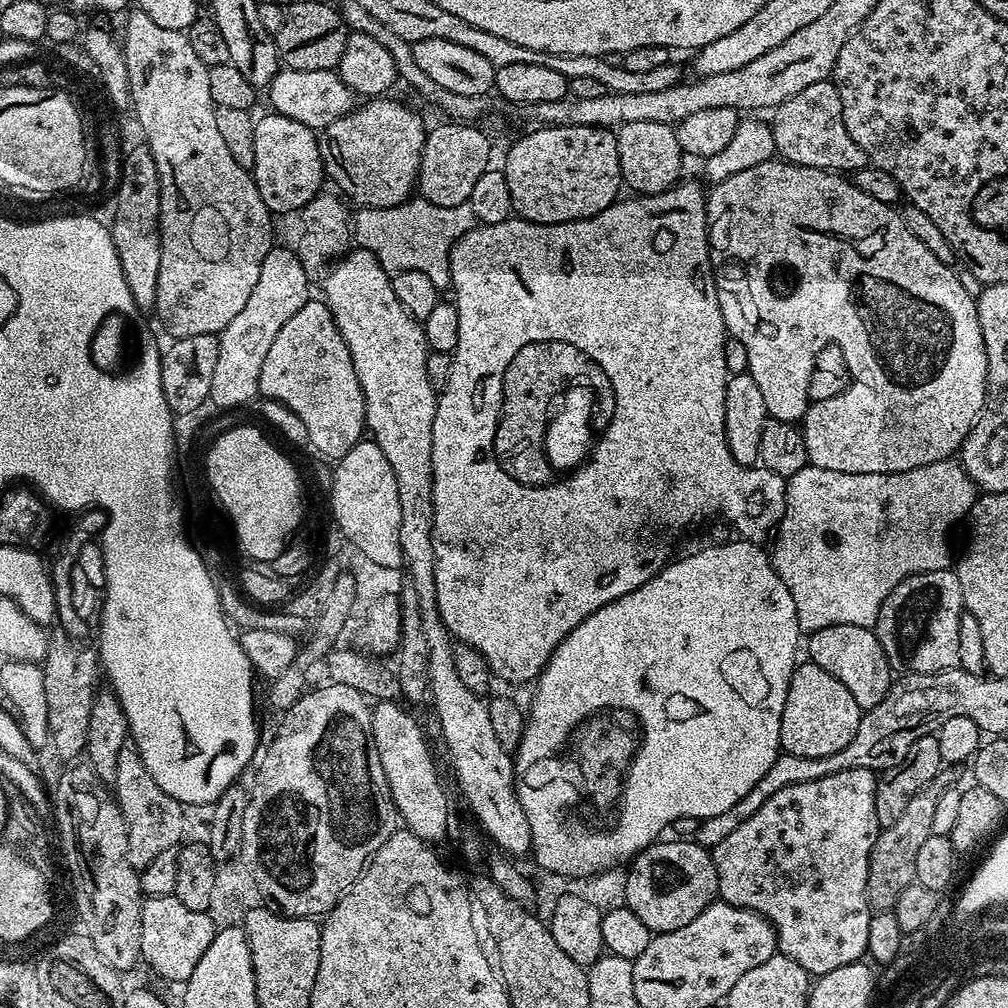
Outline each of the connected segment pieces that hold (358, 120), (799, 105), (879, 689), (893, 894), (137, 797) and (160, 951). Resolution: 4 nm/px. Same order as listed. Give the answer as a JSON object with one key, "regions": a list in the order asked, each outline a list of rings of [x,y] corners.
{"regions":[[[[368,98],[322,132],[324,170],[349,201],[366,208],[403,204],[417,191],[428,128],[412,108],[392,98]]],[[[831,79],[814,82],[814,86],[806,86],[806,90],[798,90],[794,98],[782,102],[779,108],[771,113],[770,123],[774,134],[776,156],[779,159],[807,168],[822,168],[837,174],[851,174],[860,168],[869,167],[868,155],[850,138],[846,131],[846,122],[842,122],[842,98],[838,98],[838,90]]],[[[826,626],[811,633],[807,637],[806,648],[807,644],[807,659],[822,666],[826,674],[838,678],[838,682],[842,682],[842,686],[850,690],[854,702],[858,702],[860,709],[867,710],[878,706],[878,702],[886,698],[894,679],[894,669],[886,658],[873,629],[862,626]]],[[[950,768],[943,769],[927,787],[910,800],[905,813],[893,826],[881,829],[868,862],[867,896],[875,911],[893,909],[902,890],[915,881],[914,861],[919,847],[932,835],[934,807],[937,806],[938,798],[956,782],[953,772],[955,771]]],[[[126,746],[118,750],[118,774],[114,795],[116,805],[122,810],[122,818],[126,822],[130,866],[143,870],[146,866],[150,866],[150,862],[154,862],[154,858],[158,858],[158,854],[176,848],[185,839],[183,838],[185,805],[170,798],[170,794],[166,794],[166,790],[158,786],[154,774],[150,774],[146,762],[142,762],[140,753],[135,747]]],[[[149,896],[143,901],[142,910],[142,950],[143,963],[149,964],[164,980],[183,982],[194,974],[194,966],[206,954],[206,946],[214,942],[218,925],[207,912],[190,910],[182,902],[171,896]]]]}

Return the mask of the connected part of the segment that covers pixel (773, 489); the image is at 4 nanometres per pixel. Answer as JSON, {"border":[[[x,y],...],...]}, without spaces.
{"border":[[[684,178],[684,179],[681,179],[681,180],[680,180],[680,181],[679,181],[679,182],[678,182],[678,183],[677,183],[677,184],[676,184],[676,185],[674,185],[674,186],[673,186],[673,187],[672,187],[672,188],[668,188],[668,189],[667,189],[667,190],[666,190],[666,191],[665,191],[665,192],[659,192],[659,193],[658,193],[658,194],[650,194],[650,195],[649,195],[649,196],[642,196],[642,195],[639,195],[639,194],[632,194],[632,195],[629,195],[629,197],[630,197],[630,198],[629,198],[629,200],[624,200],[624,199],[625,199],[625,198],[620,198],[620,199],[617,199],[617,201],[616,201],[616,203],[614,203],[614,204],[611,204],[611,205],[610,205],[610,207],[608,207],[608,208],[607,208],[607,209],[606,209],[606,210],[602,210],[602,211],[601,211],[601,212],[599,212],[599,213],[598,213],[598,214],[594,214],[594,215],[593,215],[593,216],[591,216],[591,217],[590,217],[590,218],[582,218],[582,219],[581,219],[581,220],[571,220],[571,221],[570,221],[570,222],[566,222],[566,223],[565,223],[565,224],[536,224],[536,223],[534,223],[534,221],[532,221],[532,220],[522,220],[522,219],[519,219],[519,218],[509,218],[509,219],[507,219],[507,220],[503,220],[503,221],[502,221],[502,222],[498,222],[498,223],[497,223],[497,224],[480,224],[480,225],[479,225],[479,226],[477,226],[477,227],[475,227],[475,228],[471,228],[471,230],[470,230],[470,231],[468,231],[468,232],[467,232],[467,233],[466,233],[466,235],[464,235],[464,236],[463,236],[463,237],[462,237],[462,238],[461,238],[461,239],[460,239],[460,240],[459,240],[459,242],[457,242],[457,243],[456,243],[456,244],[455,244],[455,246],[453,246],[453,248],[452,248],[452,253],[451,253],[451,254],[450,254],[450,274],[451,274],[451,275],[452,275],[452,282],[451,282],[451,285],[450,285],[450,288],[451,288],[451,291],[453,291],[453,290],[454,290],[454,291],[456,291],[456,297],[454,297],[454,303],[455,303],[455,305],[456,305],[456,309],[457,309],[457,310],[458,310],[458,346],[457,346],[457,347],[456,347],[456,349],[454,349],[454,350],[453,350],[453,352],[452,352],[452,353],[451,353],[451,355],[452,355],[452,369],[451,369],[451,370],[450,370],[450,376],[449,376],[449,381],[448,381],[448,382],[446,382],[446,384],[445,384],[445,386],[444,386],[444,388],[443,388],[443,389],[441,389],[441,390],[440,390],[440,391],[439,391],[439,392],[438,392],[438,395],[437,395],[437,398],[436,398],[436,409],[435,409],[435,410],[434,410],[434,442],[433,442],[433,443],[432,443],[432,477],[433,477],[433,478],[434,478],[434,518],[433,518],[433,519],[432,519],[432,545],[433,545],[433,546],[434,546],[434,558],[435,558],[435,559],[436,559],[436,569],[435,569],[435,570],[434,570],[434,582],[435,582],[435,583],[436,583],[436,608],[437,608],[437,610],[439,610],[439,612],[440,612],[440,617],[442,617],[442,618],[443,618],[443,619],[444,619],[444,624],[445,624],[445,625],[446,625],[446,627],[448,627],[448,631],[449,631],[449,632],[451,632],[451,633],[452,633],[452,635],[453,635],[453,637],[455,637],[455,639],[456,639],[456,640],[457,640],[457,641],[459,641],[459,643],[461,643],[461,644],[469,644],[469,645],[470,645],[470,646],[471,646],[471,648],[477,648],[477,649],[478,649],[478,650],[479,650],[479,651],[480,651],[480,652],[481,652],[481,654],[483,654],[483,655],[484,655],[484,657],[485,657],[485,658],[486,658],[486,662],[487,662],[487,663],[488,663],[488,664],[489,664],[489,666],[490,666],[490,667],[491,667],[491,668],[492,668],[492,670],[493,670],[493,673],[495,673],[495,675],[496,675],[496,676],[497,676],[497,677],[500,677],[500,676],[505,676],[505,678],[506,678],[506,679],[508,679],[508,680],[529,680],[529,682],[532,682],[532,681],[535,681],[535,680],[536,680],[536,679],[537,679],[537,677],[539,677],[539,675],[540,675],[540,672],[541,672],[541,670],[543,670],[543,669],[544,669],[544,668],[545,668],[545,666],[547,666],[547,665],[548,665],[548,659],[549,659],[549,658],[550,658],[550,657],[552,657],[552,652],[553,652],[553,650],[555,650],[555,648],[557,648],[557,647],[558,647],[558,645],[559,645],[559,644],[560,644],[560,642],[561,642],[561,640],[562,640],[562,638],[566,638],[566,634],[570,634],[570,630],[574,630],[574,626],[578,626],[578,622],[582,622],[582,621],[583,621],[583,620],[584,620],[584,619],[586,619],[586,618],[587,618],[587,616],[589,616],[589,615],[590,615],[590,614],[594,614],[594,610],[598,610],[598,609],[599,609],[599,608],[601,608],[601,607],[602,607],[602,606],[606,606],[606,605],[607,605],[607,604],[609,604],[609,603],[610,603],[610,602],[614,602],[614,601],[615,601],[615,600],[617,600],[617,599],[618,599],[618,598],[622,598],[622,594],[630,594],[630,590],[638,590],[638,586],[642,586],[642,585],[643,585],[643,584],[645,584],[645,583],[646,583],[646,582],[647,582],[647,580],[649,580],[649,579],[650,579],[650,578],[654,578],[654,574],[655,574],[655,573],[656,573],[656,572],[659,572],[659,571],[660,571],[660,569],[661,569],[661,568],[663,568],[663,567],[664,567],[664,565],[665,565],[665,564],[667,564],[667,563],[669,563],[669,560],[670,560],[670,555],[669,555],[669,556],[668,556],[668,551],[670,551],[670,550],[671,550],[671,548],[672,548],[672,539],[674,539],[674,538],[675,538],[675,536],[676,536],[676,531],[678,531],[678,530],[679,530],[679,528],[688,528],[688,527],[690,527],[690,526],[691,526],[691,524],[700,524],[700,523],[702,523],[702,522],[703,522],[703,520],[708,520],[708,519],[710,519],[710,518],[711,518],[711,516],[716,516],[716,515],[720,515],[720,516],[721,516],[721,518],[722,518],[722,519],[724,519],[724,520],[732,520],[732,524],[733,524],[733,526],[734,526],[734,527],[736,527],[736,528],[737,528],[737,530],[738,530],[738,531],[740,531],[740,532],[737,532],[737,533],[739,533],[739,535],[740,535],[740,536],[741,536],[741,537],[743,537],[743,539],[745,539],[745,540],[750,540],[750,541],[753,541],[753,542],[760,542],[760,541],[763,541],[763,539],[762,539],[762,538],[763,538],[763,536],[764,536],[764,535],[766,535],[766,534],[767,534],[767,532],[768,532],[768,531],[770,531],[770,532],[769,532],[769,533],[771,533],[771,532],[772,532],[772,531],[773,531],[773,529],[775,529],[775,528],[776,528],[776,527],[777,527],[777,525],[779,525],[779,522],[780,522],[780,520],[781,520],[781,518],[782,518],[782,517],[784,517],[784,503],[785,503],[785,502],[786,502],[786,480],[785,480],[785,477],[783,477],[783,476],[779,476],[779,475],[778,475],[778,474],[774,474],[774,473],[773,473],[773,472],[771,472],[771,471],[770,471],[770,470],[766,470],[766,469],[765,469],[765,468],[762,468],[762,467],[759,467],[759,466],[749,466],[749,465],[746,465],[746,464],[739,464],[739,463],[738,463],[738,462],[734,462],[734,458],[733,458],[733,457],[732,457],[732,455],[731,455],[731,454],[730,454],[730,452],[729,452],[729,450],[728,450],[728,443],[727,443],[727,442],[726,442],[726,382],[727,382],[727,381],[728,381],[728,377],[729,377],[729,375],[730,375],[730,373],[728,373],[728,371],[727,371],[727,370],[726,370],[726,350],[725,350],[725,349],[724,349],[724,342],[725,342],[725,339],[726,339],[726,331],[725,331],[725,332],[724,332],[724,312],[723,312],[723,310],[722,310],[722,309],[720,309],[720,296],[719,296],[719,294],[718,294],[718,293],[716,293],[716,280],[715,280],[715,278],[714,278],[714,277],[712,277],[712,260],[711,260],[711,258],[712,258],[712,259],[713,259],[713,257],[712,257],[712,256],[711,256],[711,255],[710,255],[710,249],[709,249],[709,246],[708,246],[708,206],[707,206],[707,203],[706,203],[706,192],[705,192],[705,189],[703,189],[703,190],[702,190],[702,189],[700,189],[700,188],[699,188],[699,186],[698,186],[698,185],[696,185],[696,184],[695,184],[695,182],[694,182],[694,181],[692,181],[692,180],[687,180],[687,178]]]}

